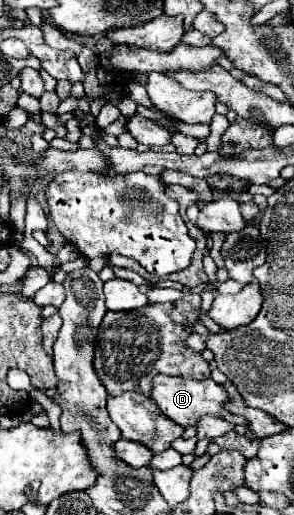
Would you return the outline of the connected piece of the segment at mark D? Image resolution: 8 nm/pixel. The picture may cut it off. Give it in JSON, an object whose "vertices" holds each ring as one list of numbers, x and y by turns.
{"vertices":[[156,375,152,381,152,399,158,405,158,409,172,419,174,423,188,427,198,423,198,419,202,415,214,415,214,417,222,417,232,425,248,425,244,417,230,413,228,409,224,409,224,403,228,401,228,393,224,387,220,387,218,383,214,383,212,379,206,381,196,381,196,379,182,379,182,377,168,377,168,375]]}

